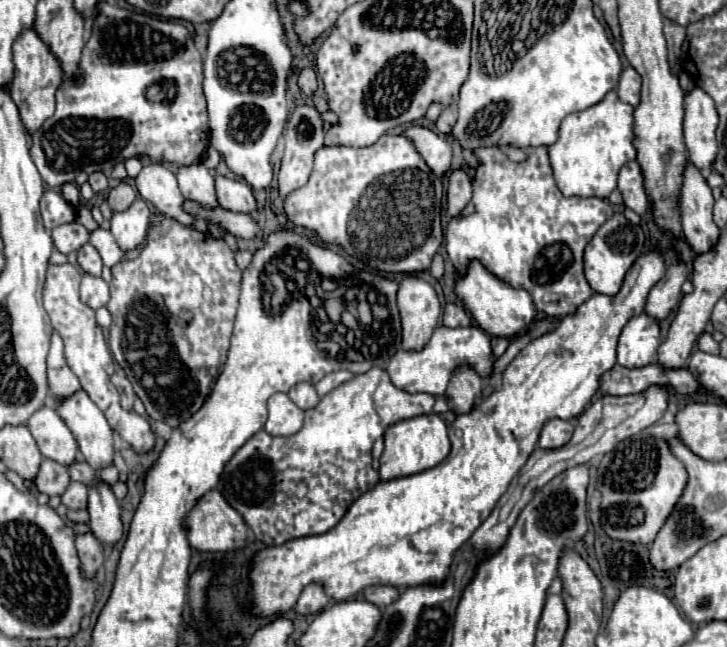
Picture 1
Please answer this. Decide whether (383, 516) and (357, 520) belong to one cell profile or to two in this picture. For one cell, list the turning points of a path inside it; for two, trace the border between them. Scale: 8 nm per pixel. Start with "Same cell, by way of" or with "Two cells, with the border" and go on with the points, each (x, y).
Same cell, by way of (370, 518)

